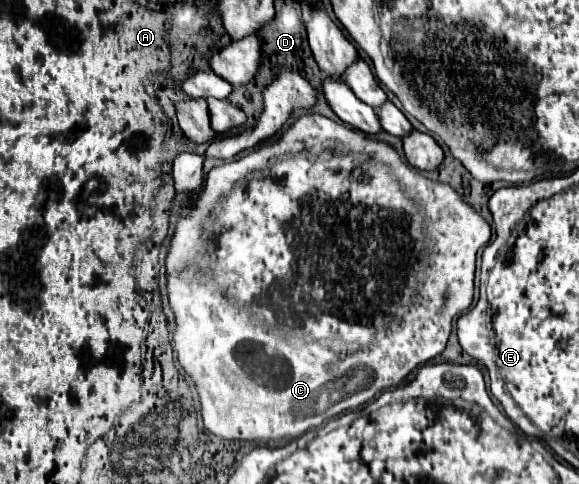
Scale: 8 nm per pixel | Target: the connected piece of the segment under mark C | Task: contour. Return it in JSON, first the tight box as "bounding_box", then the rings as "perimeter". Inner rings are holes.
{"bounding_box":[165,113,492,442],"perimeter":[[[306,113],[306,115],[298,117],[298,119],[296,119],[296,121],[294,121],[288,129],[286,129],[286,133],[284,133],[284,135],[280,135],[278,139],[270,141],[268,145],[264,145],[264,147],[256,149],[254,153],[248,153],[248,155],[246,155],[246,157],[242,157],[240,161],[227,162],[224,165],[214,167],[208,173],[204,187],[202,187],[202,189],[200,189],[197,193],[193,194],[193,199],[194,205],[192,205],[192,207],[183,208],[180,215],[178,215],[175,233],[170,241],[168,255],[165,259],[168,299],[170,299],[170,307],[172,307],[172,311],[174,311],[174,317],[176,317],[174,349],[176,349],[176,353],[178,353],[178,363],[180,363],[180,367],[184,369],[184,373],[186,373],[186,375],[194,381],[194,385],[196,385],[198,399],[200,399],[200,407],[202,407],[204,427],[206,427],[212,435],[218,435],[218,437],[224,437],[224,439],[243,440],[248,442],[290,441],[290,439],[296,439],[296,437],[300,437],[302,433],[306,433],[308,429],[322,425],[326,419],[332,419],[332,417],[336,417],[336,415],[338,415],[338,413],[342,413],[342,411],[356,409],[356,407],[360,407],[366,403],[366,401],[374,399],[374,397],[376,397],[376,393],[380,393],[382,389],[398,387],[398,385],[400,385],[400,383],[402,383],[402,381],[404,381],[404,379],[406,379],[406,377],[408,377],[414,369],[422,367],[424,363],[428,363],[430,359],[434,359],[436,355],[440,355],[440,353],[446,349],[446,341],[448,341],[448,335],[450,335],[450,331],[452,331],[452,319],[454,319],[454,315],[456,315],[456,313],[462,313],[462,311],[464,311],[464,309],[468,309],[468,307],[470,307],[470,303],[472,303],[472,295],[474,295],[474,263],[476,263],[476,253],[478,253],[478,249],[480,249],[480,247],[484,247],[484,245],[490,241],[490,235],[492,235],[492,229],[490,229],[488,221],[486,221],[486,219],[484,219],[484,217],[482,217],[482,215],[480,215],[474,207],[470,207],[470,205],[468,205],[468,203],[466,203],[466,201],[464,201],[464,199],[456,193],[456,189],[454,189],[454,187],[450,187],[448,183],[432,181],[432,179],[428,179],[428,177],[420,175],[420,171],[418,171],[418,169],[414,169],[414,167],[410,167],[406,160],[400,157],[398,152],[392,146],[386,145],[386,143],[382,143],[382,141],[376,141],[374,136],[366,134],[360,130],[355,130],[350,126],[348,127],[348,125],[347,127],[346,125],[338,125],[338,123],[334,123],[334,121],[326,119],[326,117],[318,115],[318,113]],[[320,147],[336,147],[338,151],[328,149],[328,151],[322,151],[322,153],[310,153],[310,151],[320,151]],[[278,155],[286,155],[286,157],[276,159],[276,161],[274,161],[272,165],[268,165],[266,169],[260,169],[260,167],[264,167],[268,161],[272,161],[272,159],[274,159],[274,157],[278,157]],[[274,291],[280,291],[280,293],[278,293],[278,297],[288,297],[288,295],[290,295],[290,299],[302,299],[302,319],[300,319],[300,321],[296,323],[296,327],[294,327],[294,329],[290,329],[288,333],[286,333],[286,331],[280,331],[280,329],[264,327],[262,323],[258,323],[258,321],[254,319],[254,317],[258,317],[258,319],[260,319],[260,321],[264,321],[266,325],[274,325],[274,327],[278,327],[278,325],[276,325],[276,323],[278,323],[276,313],[274,313],[274,309],[272,309],[272,307],[270,307],[270,303],[268,303],[268,299],[274,299]]]}

